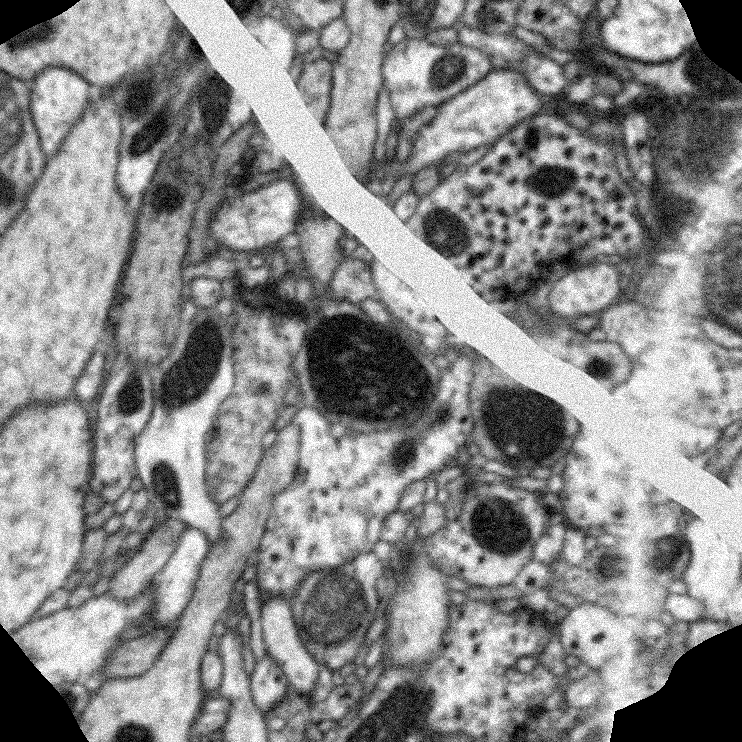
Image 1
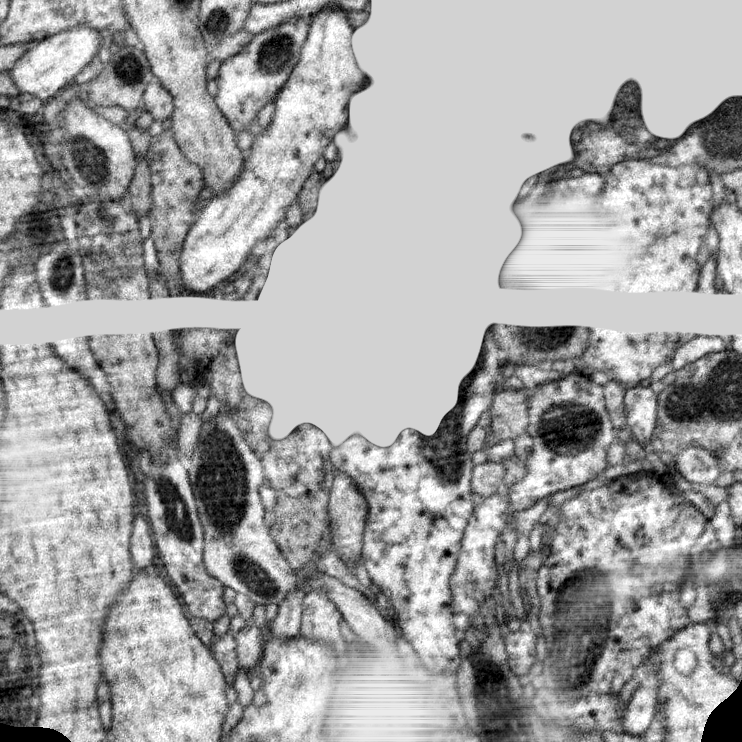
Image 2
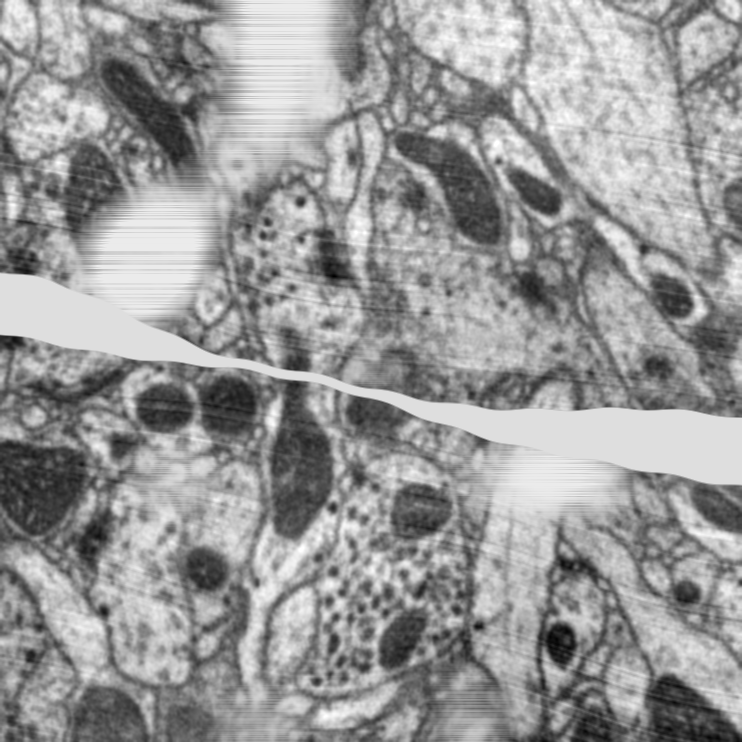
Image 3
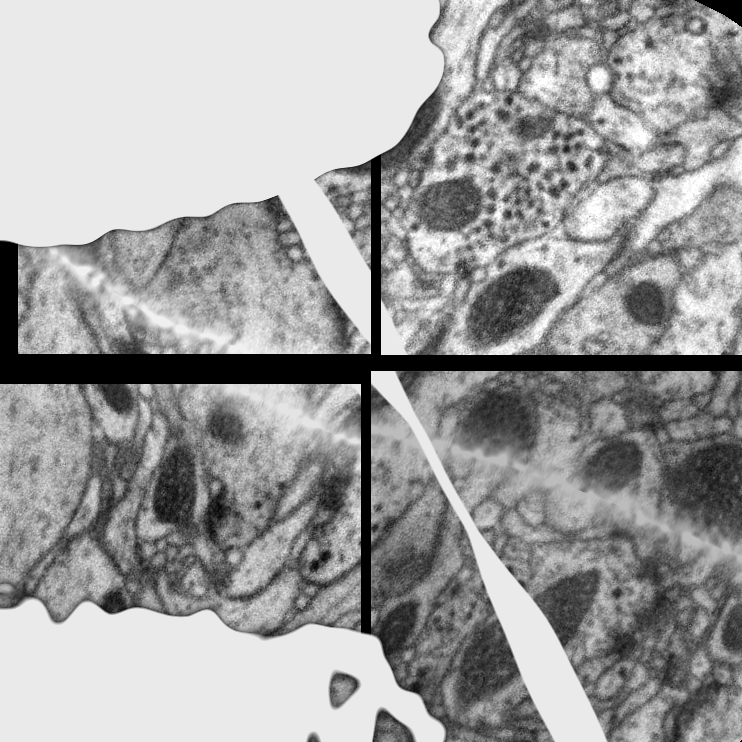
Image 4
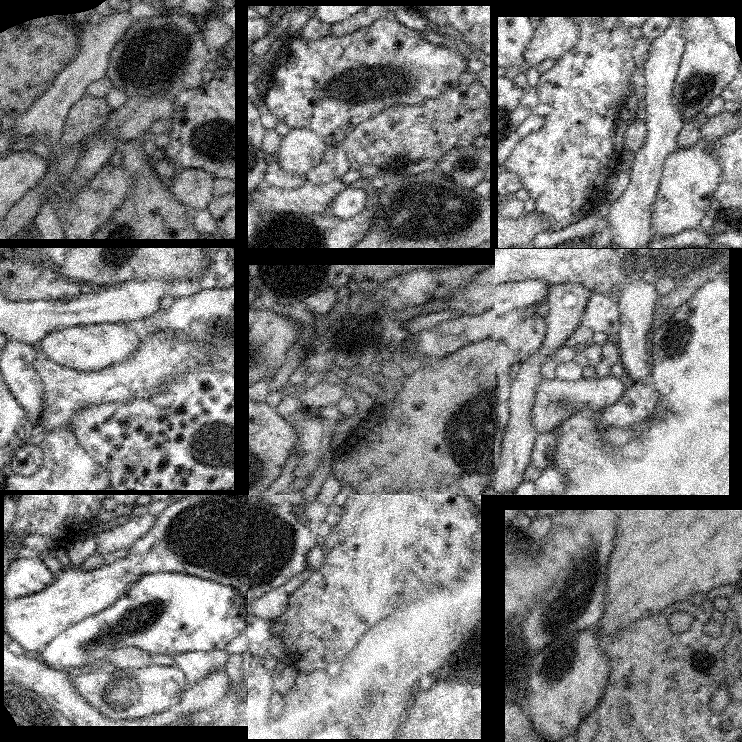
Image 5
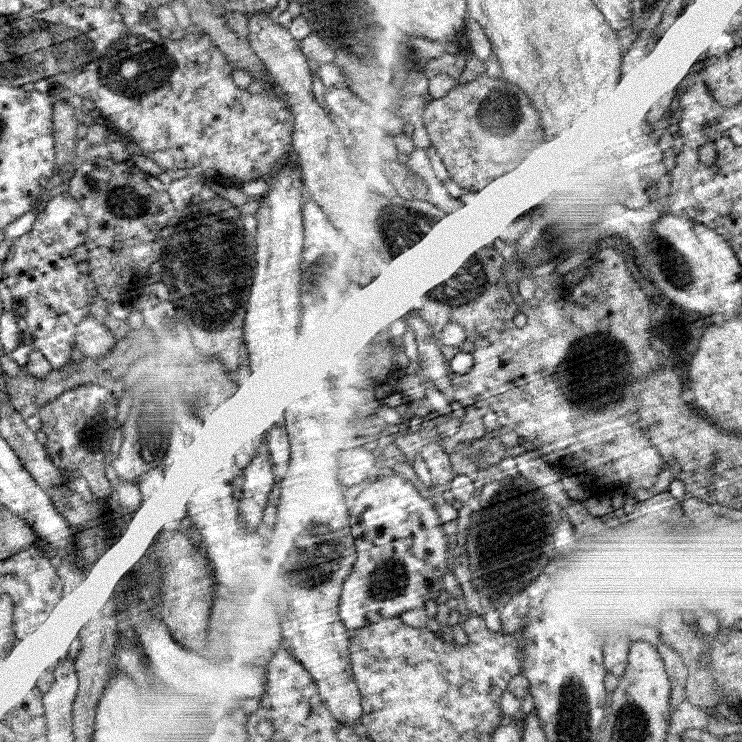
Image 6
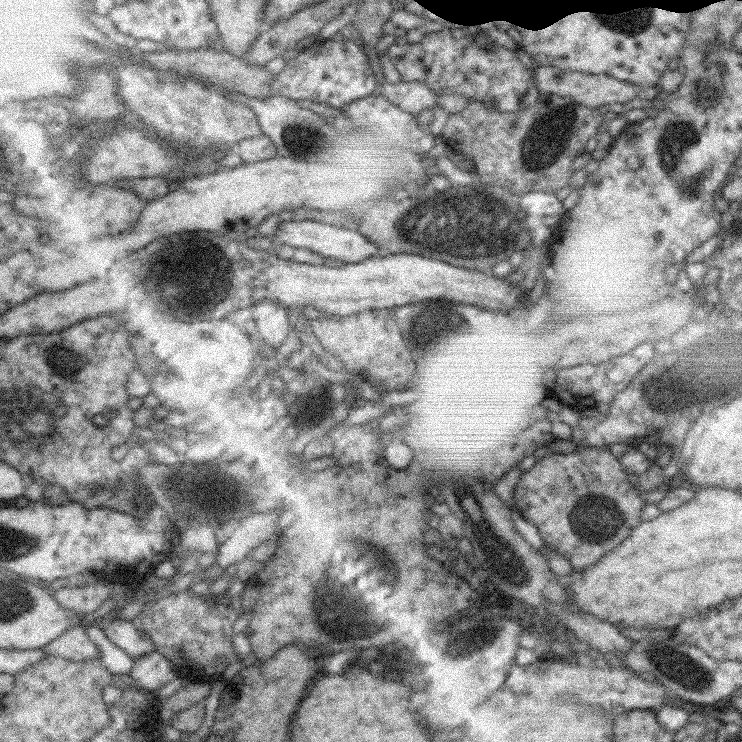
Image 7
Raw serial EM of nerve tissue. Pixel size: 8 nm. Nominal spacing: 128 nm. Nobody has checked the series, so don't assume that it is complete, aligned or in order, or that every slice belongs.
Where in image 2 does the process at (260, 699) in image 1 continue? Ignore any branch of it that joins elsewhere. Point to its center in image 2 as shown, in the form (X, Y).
(417, 476)

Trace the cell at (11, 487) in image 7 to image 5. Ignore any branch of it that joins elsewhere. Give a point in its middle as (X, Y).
(29, 576)

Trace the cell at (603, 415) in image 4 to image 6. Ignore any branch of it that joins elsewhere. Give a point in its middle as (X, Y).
(153, 485)

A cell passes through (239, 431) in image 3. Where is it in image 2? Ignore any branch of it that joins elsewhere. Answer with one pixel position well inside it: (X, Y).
(509, 418)

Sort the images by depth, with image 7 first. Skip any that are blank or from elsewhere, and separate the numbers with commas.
7, 6, 5, 4, 3, 2, 1

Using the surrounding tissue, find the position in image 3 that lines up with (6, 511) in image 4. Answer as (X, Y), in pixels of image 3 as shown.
(577, 30)

